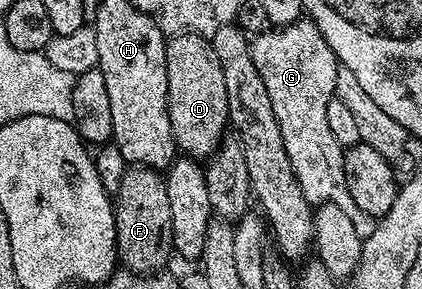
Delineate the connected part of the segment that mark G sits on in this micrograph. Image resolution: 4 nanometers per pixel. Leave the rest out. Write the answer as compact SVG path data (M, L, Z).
M300 18L293 24L262 32L251 40L251 53L269 90L273 112L277 114L281 136L285 138L285 150L305 198L312 206L336 204L353 222L361 239L367 240L375 229L376 217L365 214L365 210L353 202L349 186L345 186L345 149L333 138L333 130L329 130L329 106L336 99L339 86L339 57L310 18Z

